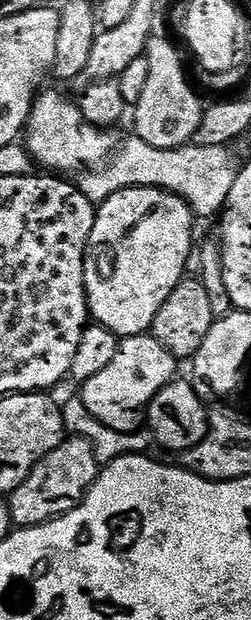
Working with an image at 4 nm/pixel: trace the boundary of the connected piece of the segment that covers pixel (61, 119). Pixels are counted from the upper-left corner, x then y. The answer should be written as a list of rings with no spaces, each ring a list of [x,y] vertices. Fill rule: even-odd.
[[[44,89],[42,93],[36,97],[35,102],[31,106],[31,114],[27,118],[25,127],[25,147],[31,155],[31,159],[36,167],[44,166],[44,171],[54,172],[59,176],[75,176],[80,172],[94,171],[96,168],[102,167],[120,145],[121,138],[115,135],[114,129],[102,130],[100,126],[89,124],[89,120],[85,120],[85,116],[81,116],[78,101],[66,98],[63,94],[58,94],[55,90]]]

